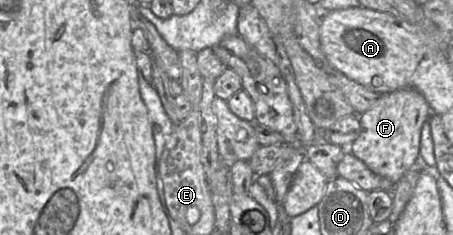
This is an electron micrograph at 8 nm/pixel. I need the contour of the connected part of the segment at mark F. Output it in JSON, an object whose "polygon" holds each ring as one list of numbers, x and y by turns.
{"polygon":[[402,88,382,94,376,103,359,115,360,133,357,139,345,148,374,173,396,184,409,170,419,164,420,138,424,123,436,114,430,109,425,97,415,89]]}

